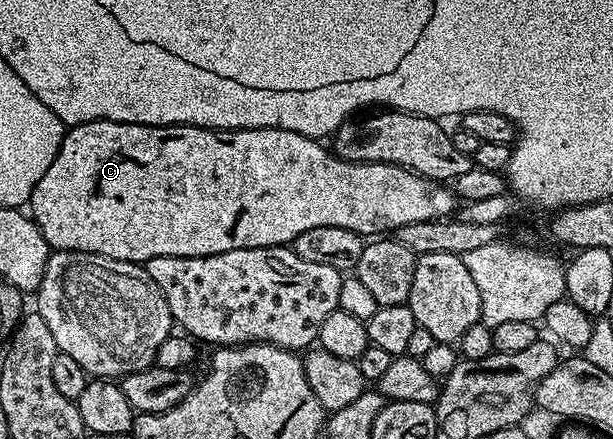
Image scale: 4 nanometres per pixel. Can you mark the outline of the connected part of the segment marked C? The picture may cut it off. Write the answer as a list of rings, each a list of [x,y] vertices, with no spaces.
[[[106,119],[78,123],[66,130],[59,153],[55,161],[51,161],[51,169],[39,177],[39,185],[35,185],[28,206],[33,207],[31,218],[53,251],[86,251],[130,265],[143,265],[155,257],[203,257],[227,253],[231,249],[283,247],[292,244],[299,233],[319,229],[319,225],[339,225],[339,229],[351,229],[362,237],[381,237],[386,233],[396,233],[401,226],[411,225],[412,222],[444,220],[454,214],[455,196],[444,182],[424,179],[414,171],[390,163],[348,163],[345,159],[338,159],[332,150],[325,148],[324,151],[321,146],[316,139],[278,127],[223,131],[212,127],[148,127],[142,123],[116,123]]]

